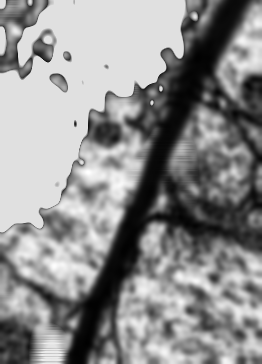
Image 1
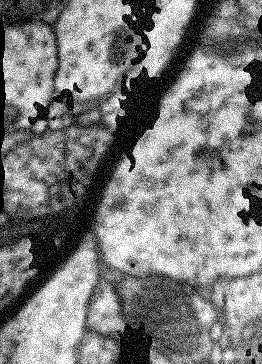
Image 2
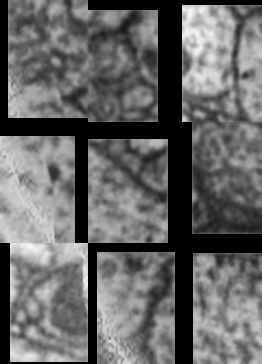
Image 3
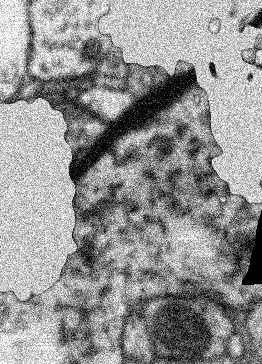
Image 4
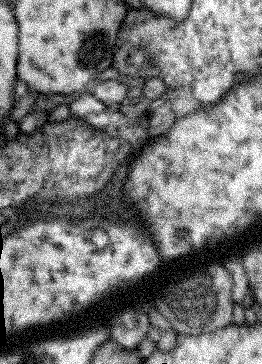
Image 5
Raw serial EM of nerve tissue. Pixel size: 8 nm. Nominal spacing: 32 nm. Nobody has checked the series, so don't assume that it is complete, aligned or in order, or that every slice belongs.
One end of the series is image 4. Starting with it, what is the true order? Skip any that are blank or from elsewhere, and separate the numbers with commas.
4, 1, 3, 2, 5

